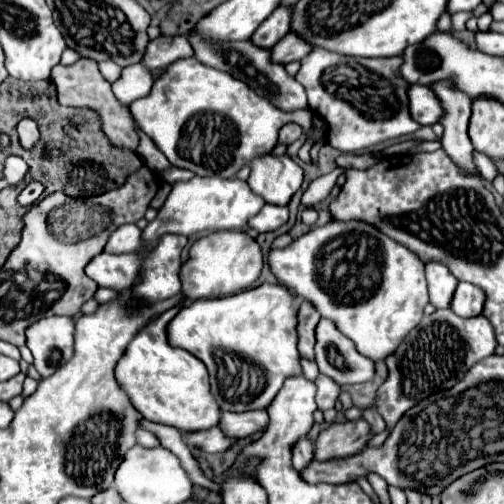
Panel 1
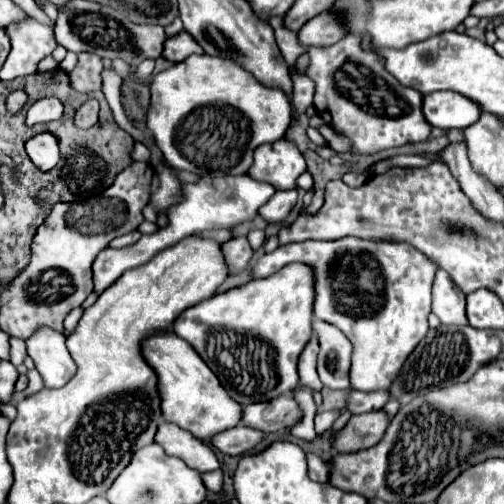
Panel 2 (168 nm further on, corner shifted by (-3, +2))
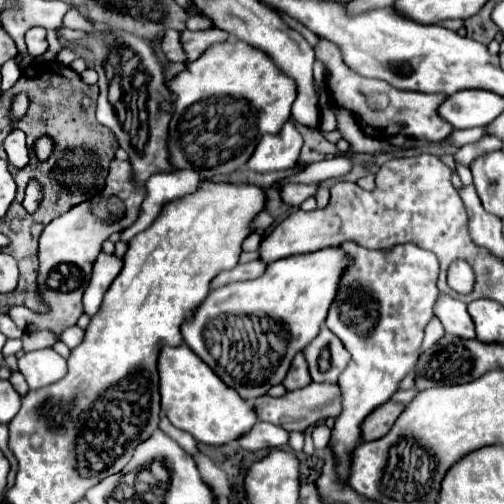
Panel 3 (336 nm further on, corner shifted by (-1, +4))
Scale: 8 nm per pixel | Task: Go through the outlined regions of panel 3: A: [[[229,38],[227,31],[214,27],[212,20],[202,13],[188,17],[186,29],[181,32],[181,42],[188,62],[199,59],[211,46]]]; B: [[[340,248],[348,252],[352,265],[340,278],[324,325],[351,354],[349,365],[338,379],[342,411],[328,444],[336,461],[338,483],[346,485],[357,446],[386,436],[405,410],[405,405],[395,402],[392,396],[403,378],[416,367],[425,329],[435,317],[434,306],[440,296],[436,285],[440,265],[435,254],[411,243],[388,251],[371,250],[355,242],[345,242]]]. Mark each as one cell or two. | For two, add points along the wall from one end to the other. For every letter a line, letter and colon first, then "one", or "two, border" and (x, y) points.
A: two, border (213, 27), (198, 30), (186, 29)
B: two, border (391, 399), (379, 405), (361, 423), (359, 427), (362, 441)

